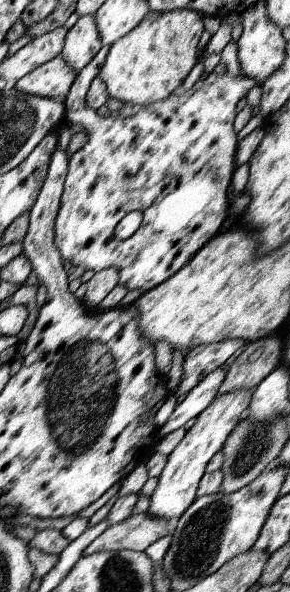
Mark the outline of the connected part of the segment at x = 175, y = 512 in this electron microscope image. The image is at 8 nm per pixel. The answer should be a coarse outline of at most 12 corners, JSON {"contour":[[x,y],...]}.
{"contour":[[254,390],[217,395],[169,456],[144,465],[159,482],[152,517],[177,522],[207,463],[248,410]]}

